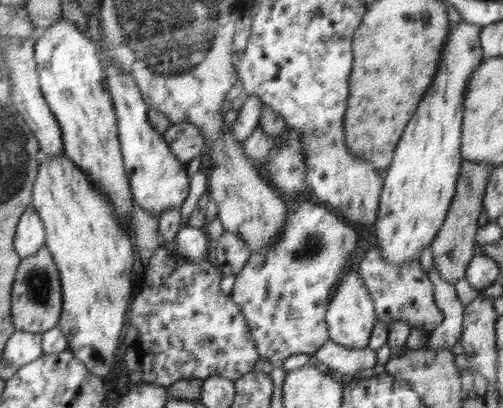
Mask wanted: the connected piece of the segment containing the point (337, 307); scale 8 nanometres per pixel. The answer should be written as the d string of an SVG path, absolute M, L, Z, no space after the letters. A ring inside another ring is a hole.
M350 267L341 280L337 282L337 290L333 292L326 312L325 322L328 324L328 337L338 345L347 348L365 348L378 318L375 314L373 300L365 288L365 282L361 280L358 268Z

